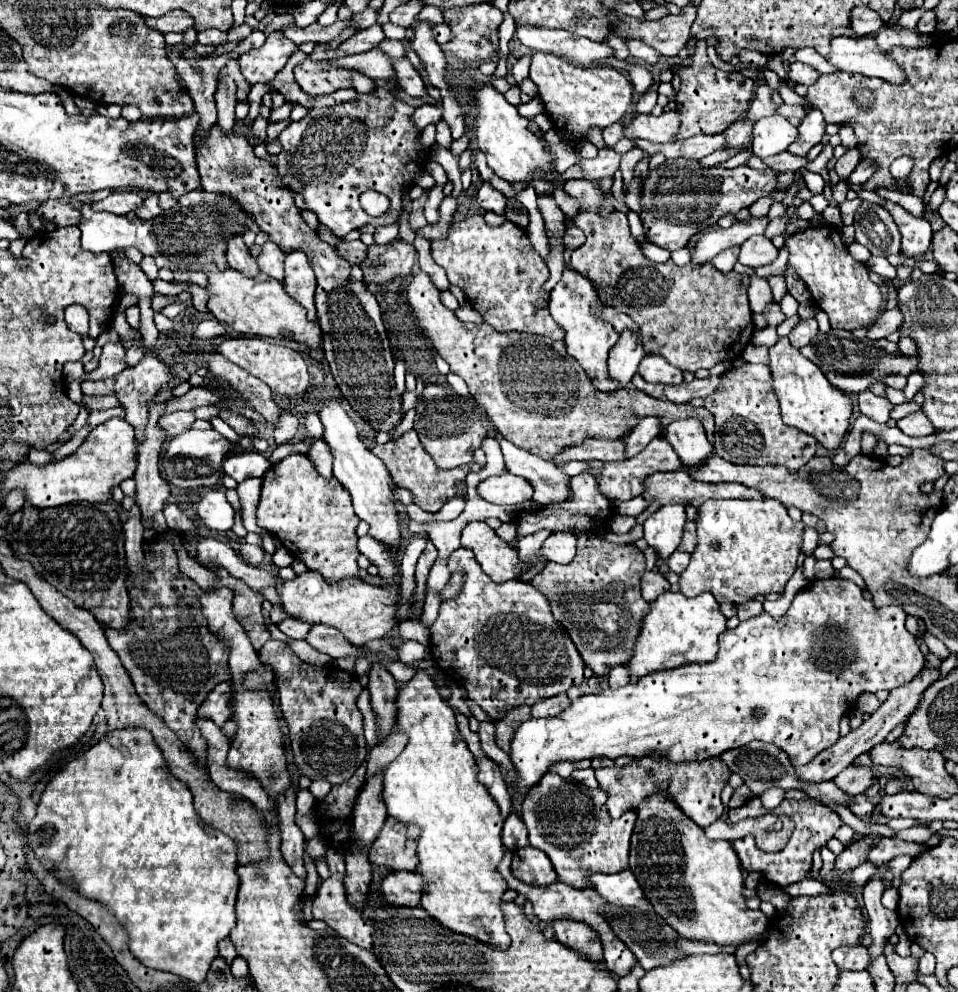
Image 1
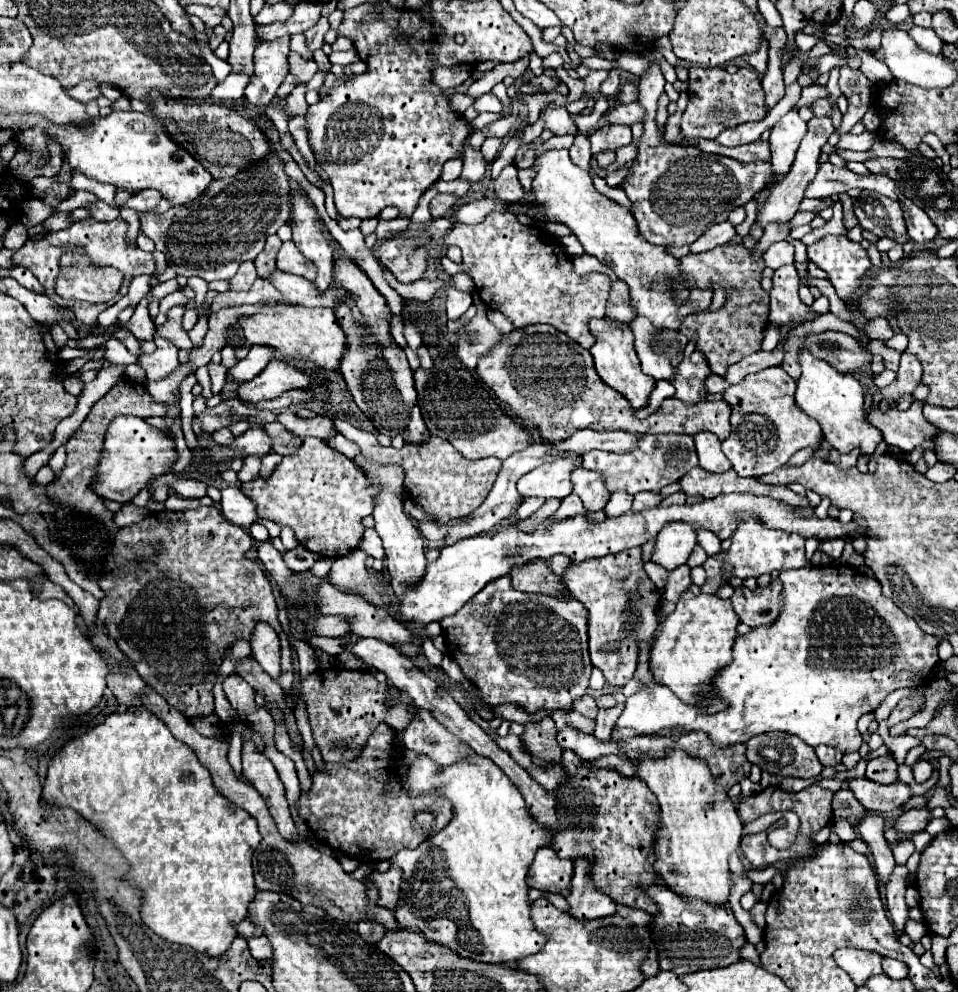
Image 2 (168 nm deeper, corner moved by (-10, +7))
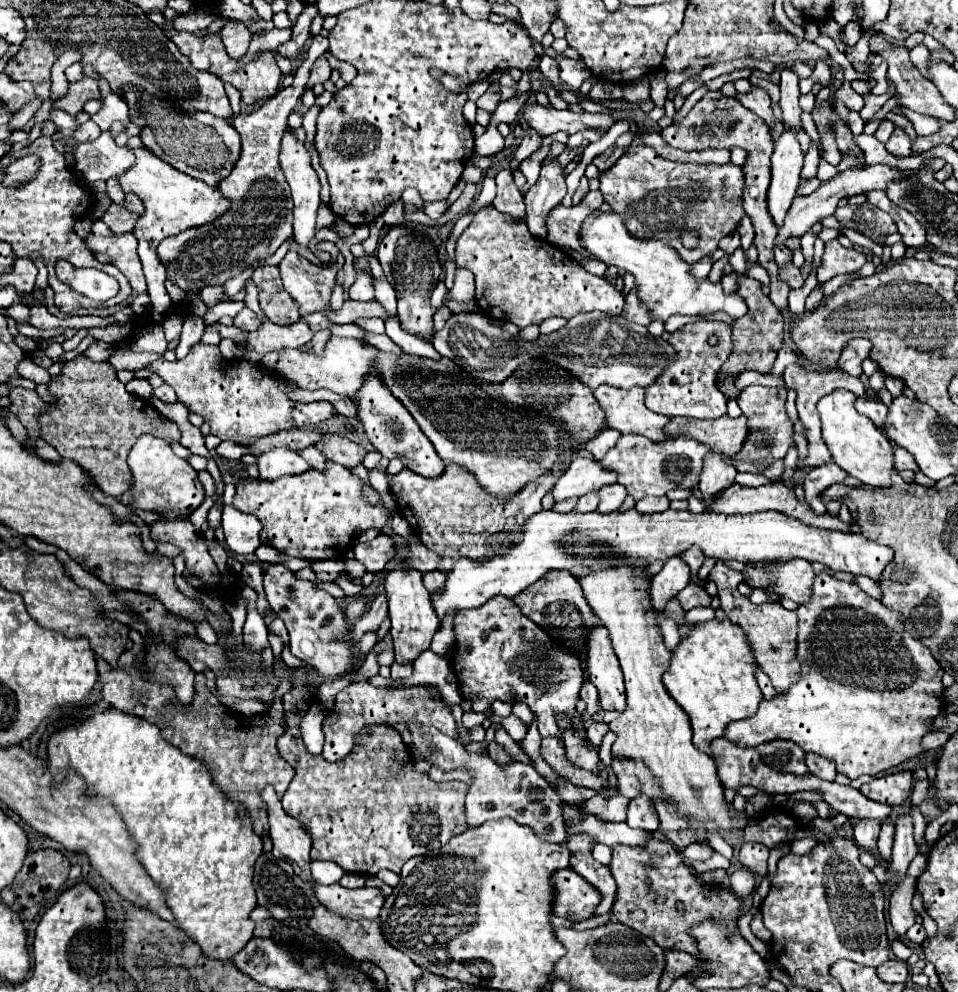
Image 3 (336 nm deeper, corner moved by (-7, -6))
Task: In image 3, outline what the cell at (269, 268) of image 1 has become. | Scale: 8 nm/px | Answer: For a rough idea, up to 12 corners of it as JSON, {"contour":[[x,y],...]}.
{"contour":[[295,251],[279,263],[299,313],[329,307],[337,265],[319,267]]}

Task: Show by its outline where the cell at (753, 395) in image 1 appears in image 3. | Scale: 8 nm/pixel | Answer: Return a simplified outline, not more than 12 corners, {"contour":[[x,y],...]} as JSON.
{"contour":[[749,385],[737,397],[749,435],[733,457],[771,465],[795,447],[787,389]]}

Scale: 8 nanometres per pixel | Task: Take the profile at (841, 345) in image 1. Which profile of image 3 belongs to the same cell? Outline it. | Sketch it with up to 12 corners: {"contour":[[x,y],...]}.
{"contour":[[783,343],[769,375],[783,377],[787,365],[797,365],[797,353]]}

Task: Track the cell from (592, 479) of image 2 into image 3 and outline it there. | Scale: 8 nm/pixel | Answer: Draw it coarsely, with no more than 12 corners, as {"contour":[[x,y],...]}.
{"contour":[[619,483],[597,489],[597,511],[621,507],[627,491]]}

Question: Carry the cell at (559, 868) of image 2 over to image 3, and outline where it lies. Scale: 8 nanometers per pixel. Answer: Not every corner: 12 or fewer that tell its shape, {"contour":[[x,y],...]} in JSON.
{"contour":[[557,869],[553,915],[583,921],[601,895],[575,871]]}

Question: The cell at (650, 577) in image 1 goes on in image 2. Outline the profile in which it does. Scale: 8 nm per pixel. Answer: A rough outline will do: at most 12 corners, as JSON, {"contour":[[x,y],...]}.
{"contour":[[686,564],[672,570],[664,590],[666,600],[678,602],[692,584]]}

